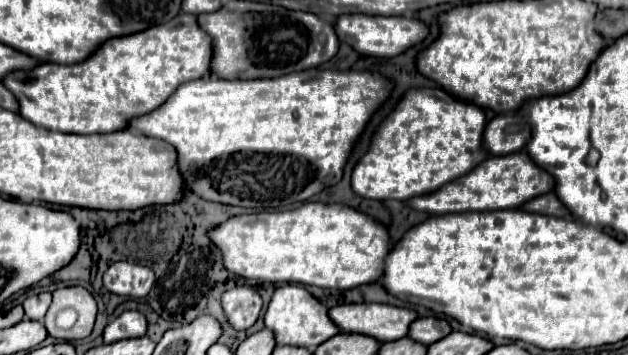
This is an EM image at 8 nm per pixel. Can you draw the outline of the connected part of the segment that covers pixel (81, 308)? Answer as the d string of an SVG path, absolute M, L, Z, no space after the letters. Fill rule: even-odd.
M64 287L64 289L56 289L52 293L52 305L44 317L48 335L58 337L58 339L84 339L90 335L92 327L94 327L94 319L96 319L96 301L94 297L84 289L84 287ZM62 309L74 309L78 313L78 321L72 329L60 329L56 327L56 315Z

